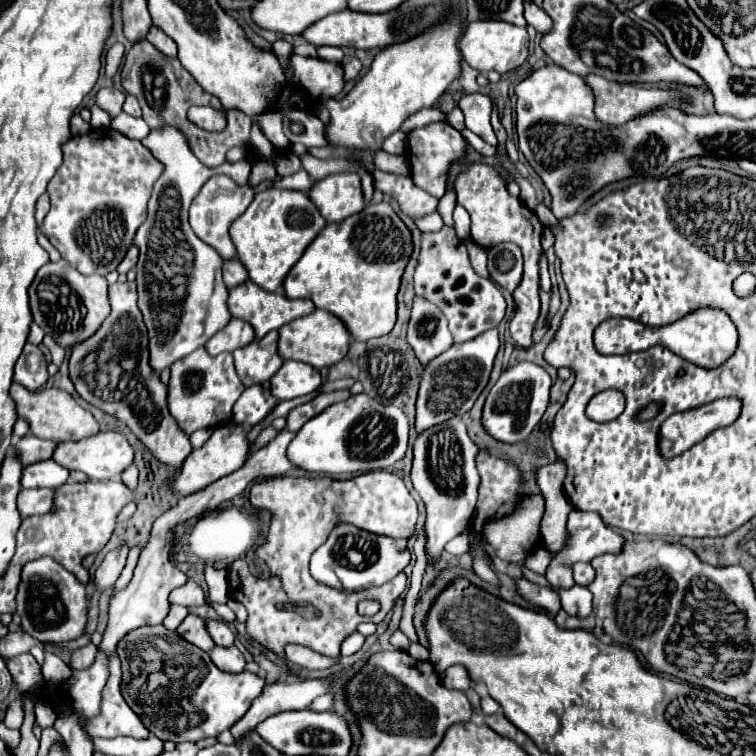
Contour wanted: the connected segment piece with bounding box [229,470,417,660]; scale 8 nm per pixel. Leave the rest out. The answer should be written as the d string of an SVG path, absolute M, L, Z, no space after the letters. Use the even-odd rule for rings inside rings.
M369 472L351 480L333 480L329 476L319 478L271 478L257 482L251 488L251 506L257 510L269 510L273 516L265 542L259 544L253 554L265 562L269 576L255 576L249 570L247 560L237 560L229 566L229 594L233 600L247 608L247 638L271 650L281 660L285 658L285 644L303 644L315 648L320 654L337 658L341 652L341 642L347 638L349 628L357 630L361 622L383 620L393 608L393 602L405 592L407 576L401 572L395 580L367 588L361 592L337 592L325 584L317 584L309 572L311 554L325 544L329 530L337 524L353 524L363 530L379 530L392 538L408 539L415 532L417 524L417 502L409 494L403 480L393 472ZM363 598L375 598L381 602L381 612L373 618L361 616L357 612L357 602ZM311 604L319 610L317 620L301 620L297 614L289 612L287 606ZM335 624L341 628L341 638L335 638Z

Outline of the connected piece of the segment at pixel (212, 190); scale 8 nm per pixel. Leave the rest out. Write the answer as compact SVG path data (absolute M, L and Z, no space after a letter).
M213 176L203 188L201 192L195 196L191 208L189 208L189 224L193 228L193 232L209 246L213 246L223 260L229 260L229 258L235 258L235 246L229 238L229 224L241 216L247 206L251 204L255 196L255 190L249 188L249 186L239 186L235 184L229 176Z

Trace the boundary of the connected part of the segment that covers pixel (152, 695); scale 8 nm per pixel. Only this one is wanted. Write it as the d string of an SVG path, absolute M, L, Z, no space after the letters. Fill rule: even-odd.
M143 626L125 634L117 644L117 654L123 670L123 698L145 728L163 742L203 740L231 730L265 686L265 680L251 672L221 672L207 652L163 626Z

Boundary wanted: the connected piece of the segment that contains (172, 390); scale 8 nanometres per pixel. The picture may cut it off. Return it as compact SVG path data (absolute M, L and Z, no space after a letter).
M199 348L193 354L185 356L183 360L179 360L177 364L171 366L167 404L169 404L169 412L177 420L177 426L187 436L191 436L195 430L215 428L215 426L229 422L233 416L231 408L243 390L245 388L235 374L231 354L209 356L205 352L205 348Z

